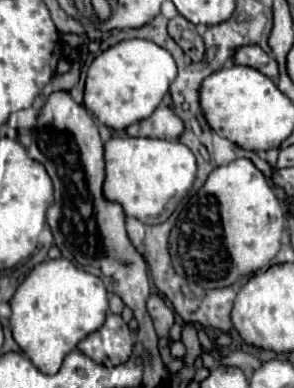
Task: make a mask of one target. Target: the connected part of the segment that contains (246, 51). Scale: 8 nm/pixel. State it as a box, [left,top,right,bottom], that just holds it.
[233,46,277,80]

